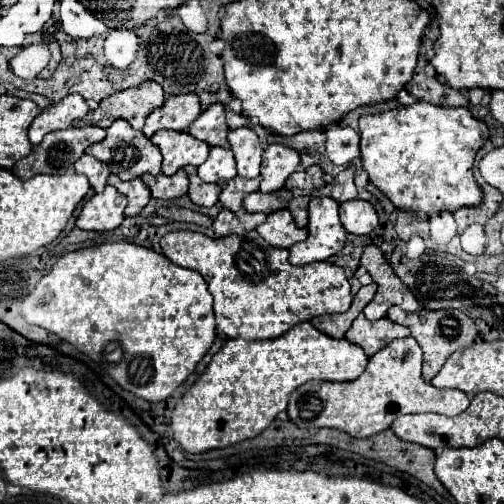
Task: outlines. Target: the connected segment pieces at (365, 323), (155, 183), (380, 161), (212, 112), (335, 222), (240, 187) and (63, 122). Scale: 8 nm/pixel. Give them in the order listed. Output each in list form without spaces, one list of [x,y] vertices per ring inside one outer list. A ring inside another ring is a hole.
[[[360,314],[346,332],[346,340],[352,344],[358,344],[368,356],[376,354],[390,340],[404,338],[404,336],[410,336],[410,332],[402,324],[392,324],[392,320],[388,318],[370,322],[364,314]]]
[[[182,168],[172,176],[144,174],[142,180],[148,184],[152,196],[154,198],[162,198],[162,200],[178,198],[178,196],[186,194],[186,190],[188,190],[188,176],[186,176],[186,172]]]
[[[418,100],[410,106],[360,116],[360,158],[364,170],[368,172],[372,184],[384,192],[396,208],[410,212],[438,214],[442,210],[454,212],[460,206],[478,206],[482,202],[482,190],[472,178],[472,164],[486,138],[486,124],[482,120],[476,120],[464,106],[446,108]]]
[[[212,104],[208,106],[188,128],[188,132],[198,138],[204,140],[210,146],[222,146],[222,148],[230,148],[226,134],[228,134],[228,126],[226,126],[226,118],[224,118],[224,106],[222,104]]]
[[[312,198],[308,206],[308,238],[290,248],[290,262],[304,266],[308,262],[328,260],[338,254],[346,242],[346,230],[340,224],[338,202],[332,198]]]
[[[232,178],[228,182],[222,184],[222,192],[220,192],[220,204],[232,212],[240,210],[242,208],[242,198],[250,192],[256,192],[258,190],[258,184],[260,184],[260,178],[252,178],[252,180],[246,180],[246,178]]]
[[[70,94],[64,100],[48,106],[46,110],[42,110],[36,118],[34,124],[28,130],[28,138],[30,142],[36,146],[42,142],[42,138],[52,132],[52,130],[62,130],[72,126],[72,120],[76,118],[84,118],[88,114],[88,104],[82,96],[78,94]]]

